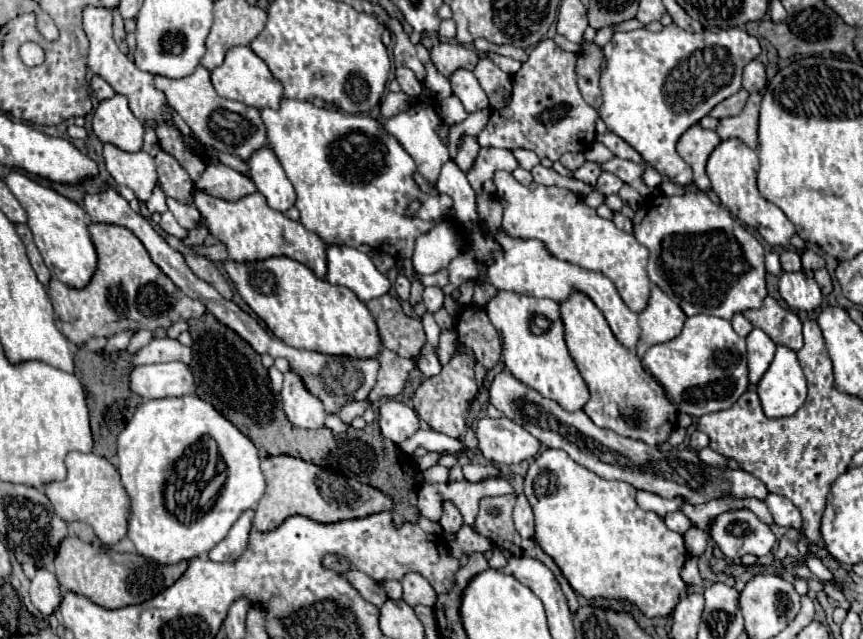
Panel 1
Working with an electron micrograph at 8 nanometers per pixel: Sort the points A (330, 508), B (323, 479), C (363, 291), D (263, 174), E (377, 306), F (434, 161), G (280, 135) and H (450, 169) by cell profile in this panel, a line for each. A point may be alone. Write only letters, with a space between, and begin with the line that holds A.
A B
C
D
E
F
G
H

